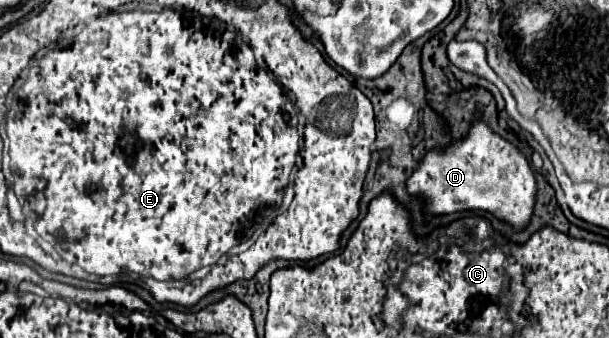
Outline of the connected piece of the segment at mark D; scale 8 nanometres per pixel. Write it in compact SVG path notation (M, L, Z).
M474 121L468 137L444 151L432 151L408 179L408 193L426 197L430 215L462 209L482 209L522 229L532 215L536 181L526 157L506 139L496 135L482 121Z

